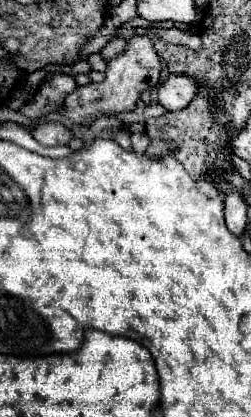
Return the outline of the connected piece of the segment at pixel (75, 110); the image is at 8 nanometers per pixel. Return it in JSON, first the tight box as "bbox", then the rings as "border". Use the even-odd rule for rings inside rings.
{"bbox":[63,34,161,122],"border":[[[135,34],[129,38],[127,48],[107,62],[103,82],[89,82],[87,86],[77,86],[77,90],[65,98],[63,114],[73,122],[87,122],[91,118],[99,118],[101,112],[113,116],[121,112],[129,112],[135,108],[141,92],[157,86],[159,74],[161,74],[161,60],[153,44],[145,36]]]}

